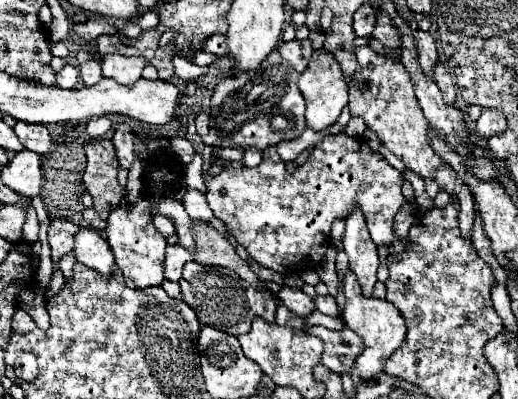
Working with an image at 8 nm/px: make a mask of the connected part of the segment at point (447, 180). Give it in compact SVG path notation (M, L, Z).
M369 44L355 48L355 56L359 62L359 70L355 72L351 84L349 84L349 112L353 118L363 118L365 126L373 130L379 140L397 156L401 158L415 174L421 178L433 178L441 190L449 194L459 196L461 212L459 212L459 228L465 238L471 236L471 226L473 226L473 200L469 190L465 190L465 184L453 168L433 152L429 146L429 136L427 136L427 122L421 114L421 108L417 106L415 92L411 90L413 84L409 80L409 72L401 62L393 62L387 56L381 56L369 48Z

